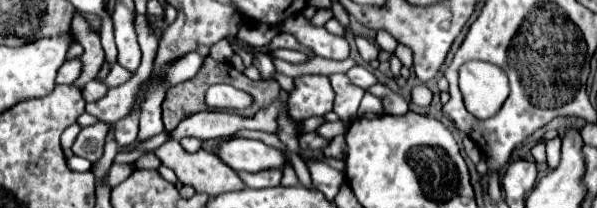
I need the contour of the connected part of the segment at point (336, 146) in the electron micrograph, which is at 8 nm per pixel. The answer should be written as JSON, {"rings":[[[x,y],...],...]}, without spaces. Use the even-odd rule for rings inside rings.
{"rings":[[[343,135],[335,137],[335,139],[331,141],[331,145],[323,149],[323,153],[325,153],[325,157],[345,159],[345,155],[347,155],[347,143],[345,143],[345,137],[343,137]]]}

